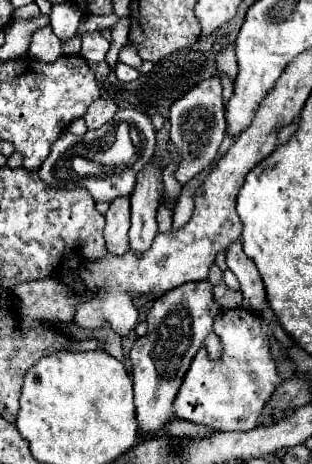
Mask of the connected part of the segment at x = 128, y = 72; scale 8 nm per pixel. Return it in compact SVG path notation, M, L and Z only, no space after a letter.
M117 63L117 67L115 67L115 75L117 75L117 79L119 79L119 81L131 83L131 81L135 81L141 73L139 73L137 69L133 69L133 67L129 67L129 65L125 65L125 63Z

